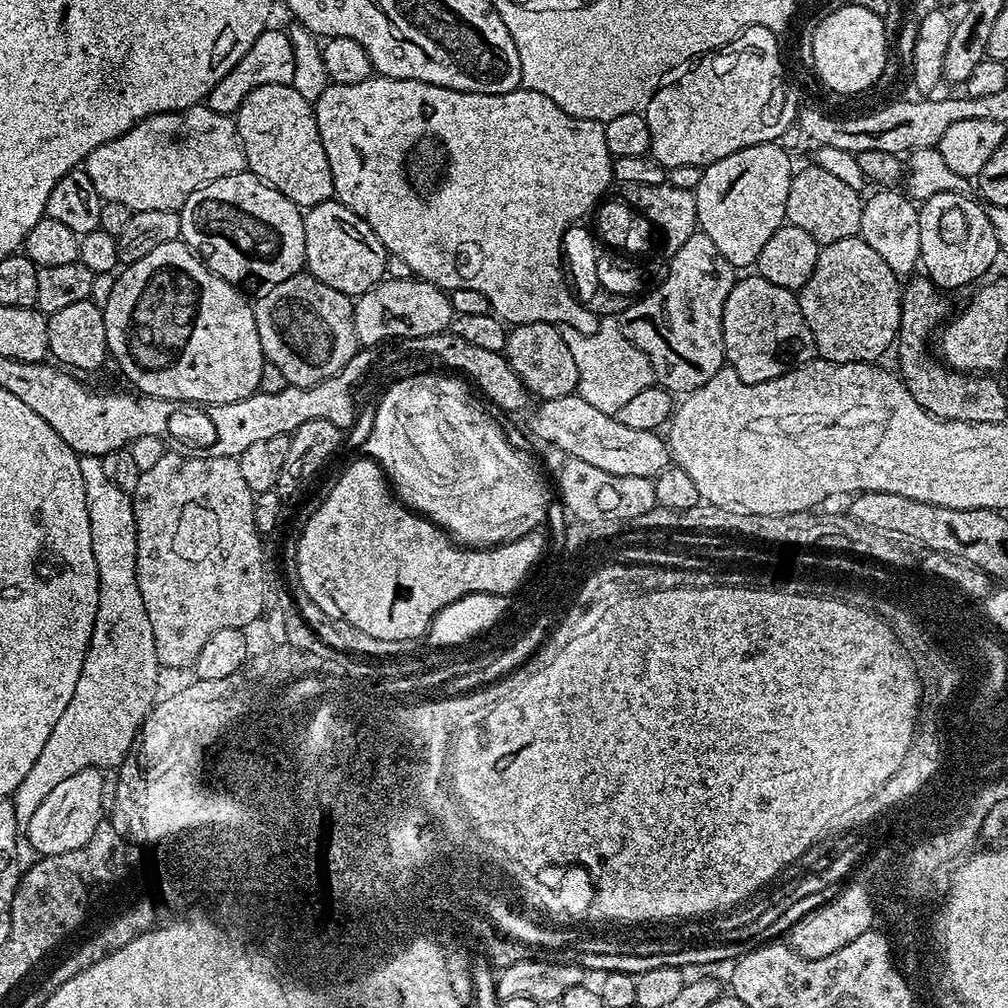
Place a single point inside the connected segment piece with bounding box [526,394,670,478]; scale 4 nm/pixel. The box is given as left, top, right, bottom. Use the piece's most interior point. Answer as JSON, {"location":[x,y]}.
{"location":[584,433]}

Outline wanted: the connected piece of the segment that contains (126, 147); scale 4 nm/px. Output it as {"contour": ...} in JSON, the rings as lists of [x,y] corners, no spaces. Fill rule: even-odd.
{"contour":[[[199,103],[195,104],[192,108],[184,109],[183,112],[160,112],[157,116],[148,116],[144,120],[139,120],[129,132],[124,132],[118,138],[108,140],[105,144],[93,150],[85,158],[82,168],[83,171],[88,173],[90,182],[94,182],[94,190],[98,190],[101,201],[122,202],[122,206],[126,206],[134,213],[141,212],[142,210],[170,210],[171,212],[175,212],[184,205],[186,198],[190,198],[190,194],[194,194],[194,190],[198,190],[210,182],[214,182],[218,178],[226,178],[230,174],[238,174],[245,171],[246,165],[244,162],[244,147],[236,129],[235,119],[232,116],[223,116],[217,112],[211,112],[207,106]]]}

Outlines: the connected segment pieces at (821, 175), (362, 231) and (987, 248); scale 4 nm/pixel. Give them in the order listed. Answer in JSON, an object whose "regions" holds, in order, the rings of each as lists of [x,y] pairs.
{"regions":[[[[804,168],[793,175],[790,194],[786,194],[785,221],[806,230],[822,246],[860,235],[864,200],[842,177],[828,168]]],[[[333,198],[307,209],[304,212],[304,229],[304,262],[307,271],[318,278],[318,282],[326,282],[326,286],[334,286],[334,290],[355,298],[385,279],[388,251],[366,221],[339,200]]],[[[943,192],[923,201],[918,209],[921,228],[919,263],[937,288],[964,288],[989,275],[987,272],[992,263],[1000,256],[1000,247],[985,205],[979,199],[971,200],[964,192]]]]}

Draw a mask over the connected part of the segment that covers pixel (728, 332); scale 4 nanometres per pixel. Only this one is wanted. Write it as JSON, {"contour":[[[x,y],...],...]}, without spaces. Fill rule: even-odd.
{"contour":[[[758,274],[737,279],[724,307],[724,359],[747,384],[778,378],[792,368],[809,364],[818,353],[814,334],[802,318],[799,295],[791,288],[774,286]]]}

